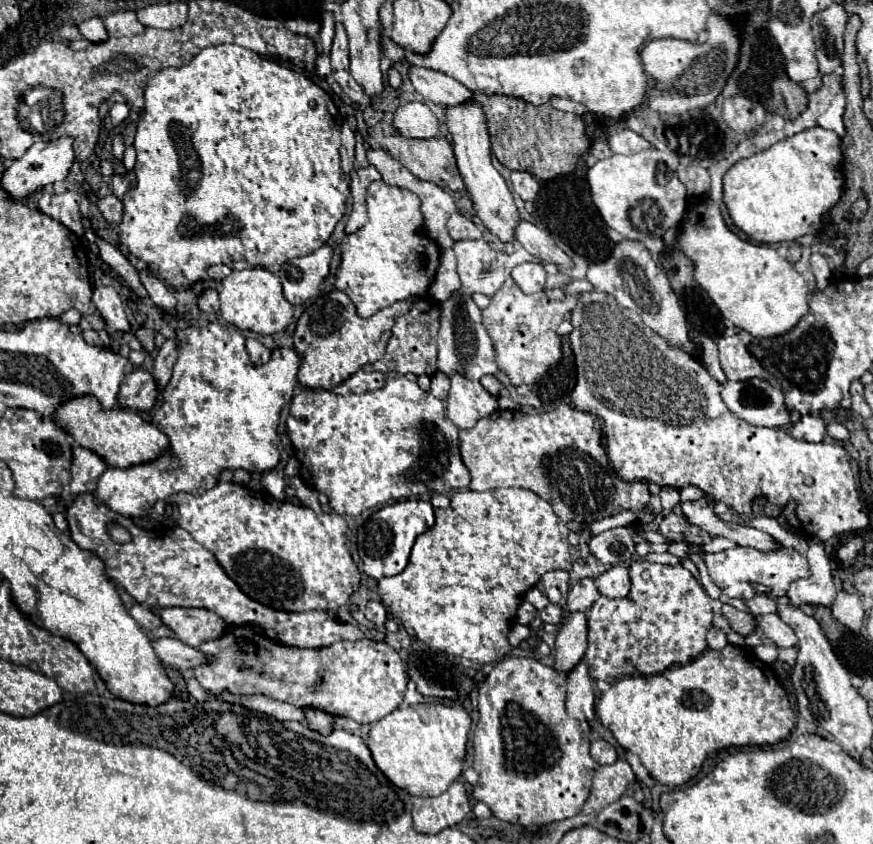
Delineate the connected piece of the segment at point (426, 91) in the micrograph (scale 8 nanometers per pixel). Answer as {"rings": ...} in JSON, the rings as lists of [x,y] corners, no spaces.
{"rings":[[[410,66],[410,82],[414,90],[426,100],[442,106],[458,106],[476,98],[466,86],[462,86],[454,78],[428,68]]]}

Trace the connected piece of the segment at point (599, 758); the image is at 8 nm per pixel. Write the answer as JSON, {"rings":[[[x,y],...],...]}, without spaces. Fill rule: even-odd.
{"rings":[[[596,740],[590,746],[590,756],[598,762],[598,764],[614,764],[616,762],[616,750],[612,744],[604,742],[604,740]]]}

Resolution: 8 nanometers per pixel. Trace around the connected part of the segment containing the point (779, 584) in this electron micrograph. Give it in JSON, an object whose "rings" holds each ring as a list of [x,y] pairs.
{"rings":[[[736,546],[736,548],[726,550],[726,552],[704,554],[704,562],[706,562],[706,568],[710,572],[710,578],[720,586],[720,590],[726,596],[732,596],[732,598],[750,598],[750,596],[754,596],[756,590],[750,586],[752,582],[762,582],[762,584],[770,586],[772,596],[784,596],[786,590],[788,590],[788,584],[792,580],[808,576],[806,558],[800,556],[792,548],[782,548],[782,550],[776,550],[776,552],[760,552],[760,550],[754,550],[754,548]]]}

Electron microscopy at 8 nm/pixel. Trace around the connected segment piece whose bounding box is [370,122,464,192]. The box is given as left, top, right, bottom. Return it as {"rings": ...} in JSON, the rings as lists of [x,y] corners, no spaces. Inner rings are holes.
{"rings":[[[386,122],[376,124],[374,128],[370,128],[370,144],[374,148],[382,148],[388,154],[392,154],[402,166],[406,166],[414,176],[418,176],[420,180],[428,180],[434,182],[442,188],[450,188],[452,192],[462,192],[464,184],[462,184],[462,176],[456,168],[456,160],[454,160],[454,152],[452,152],[452,144],[446,138],[428,138],[428,140],[414,140],[414,138],[404,138],[396,128],[392,128]]]}

